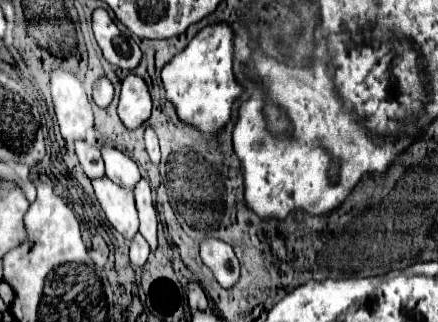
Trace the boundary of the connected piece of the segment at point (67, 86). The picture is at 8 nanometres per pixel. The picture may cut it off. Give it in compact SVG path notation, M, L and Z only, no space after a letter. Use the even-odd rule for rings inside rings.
M56 68L52 70L50 88L62 138L68 142L86 140L86 132L94 126L94 114L80 80Z

